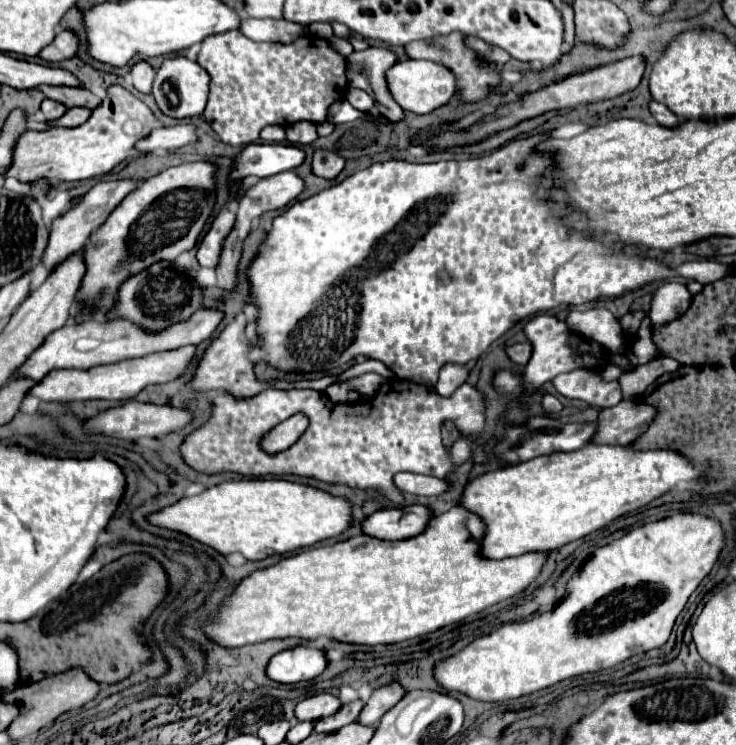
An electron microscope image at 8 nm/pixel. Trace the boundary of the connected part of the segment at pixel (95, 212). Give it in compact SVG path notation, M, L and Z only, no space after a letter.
M102 181L98 185L94 185L78 203L76 207L68 209L64 215L58 215L52 221L52 229L50 229L50 241L46 247L46 253L42 257L42 263L48 271L54 271L56 265L64 263L70 255L76 255L84 249L88 237L100 229L100 225L106 221L106 217L118 207L118 203L132 191L136 189L140 183L138 181Z

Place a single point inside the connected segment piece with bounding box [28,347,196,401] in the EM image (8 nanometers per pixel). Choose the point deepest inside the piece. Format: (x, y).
(121, 381)

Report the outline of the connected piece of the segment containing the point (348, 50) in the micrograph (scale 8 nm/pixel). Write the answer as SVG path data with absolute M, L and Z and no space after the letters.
M332 36L332 38L329 39L329 43L338 53L344 57L348 57L354 51L353 46L346 39Z

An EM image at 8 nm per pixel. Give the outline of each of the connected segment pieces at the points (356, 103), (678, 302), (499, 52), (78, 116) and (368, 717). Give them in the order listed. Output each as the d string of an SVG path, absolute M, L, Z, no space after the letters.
M350 87L346 91L346 99L356 109L372 109L374 107L374 99L366 91L360 91L360 89L354 89L354 87Z
M676 282L664 283L656 289L650 305L650 321L652 325L664 325L680 317L690 305L690 293L686 285Z
M468 37L466 43L468 43L468 47L472 47L474 51L478 51L478 55L480 55L482 59L486 59L486 61L492 61L492 63L496 63L496 65L504 65L504 63L510 61L510 55L508 55L504 49L500 49L500 47L496 47L496 45L490 45L490 43L486 43L486 41L478 39L478 37Z
M76 107L72 111L66 111L64 117L60 117L56 123L52 125L60 125L60 127L78 127L82 123L86 123L86 119L92 115L92 111L86 111L84 107Z
M396 681L374 689L374 693L372 693L372 697L368 699L366 707L362 709L358 721L364 723L364 725L374 725L374 723L378 723L378 721L382 719L382 715L384 715L386 711L390 711L404 695L406 695L404 687L402 687L400 683L396 683Z

